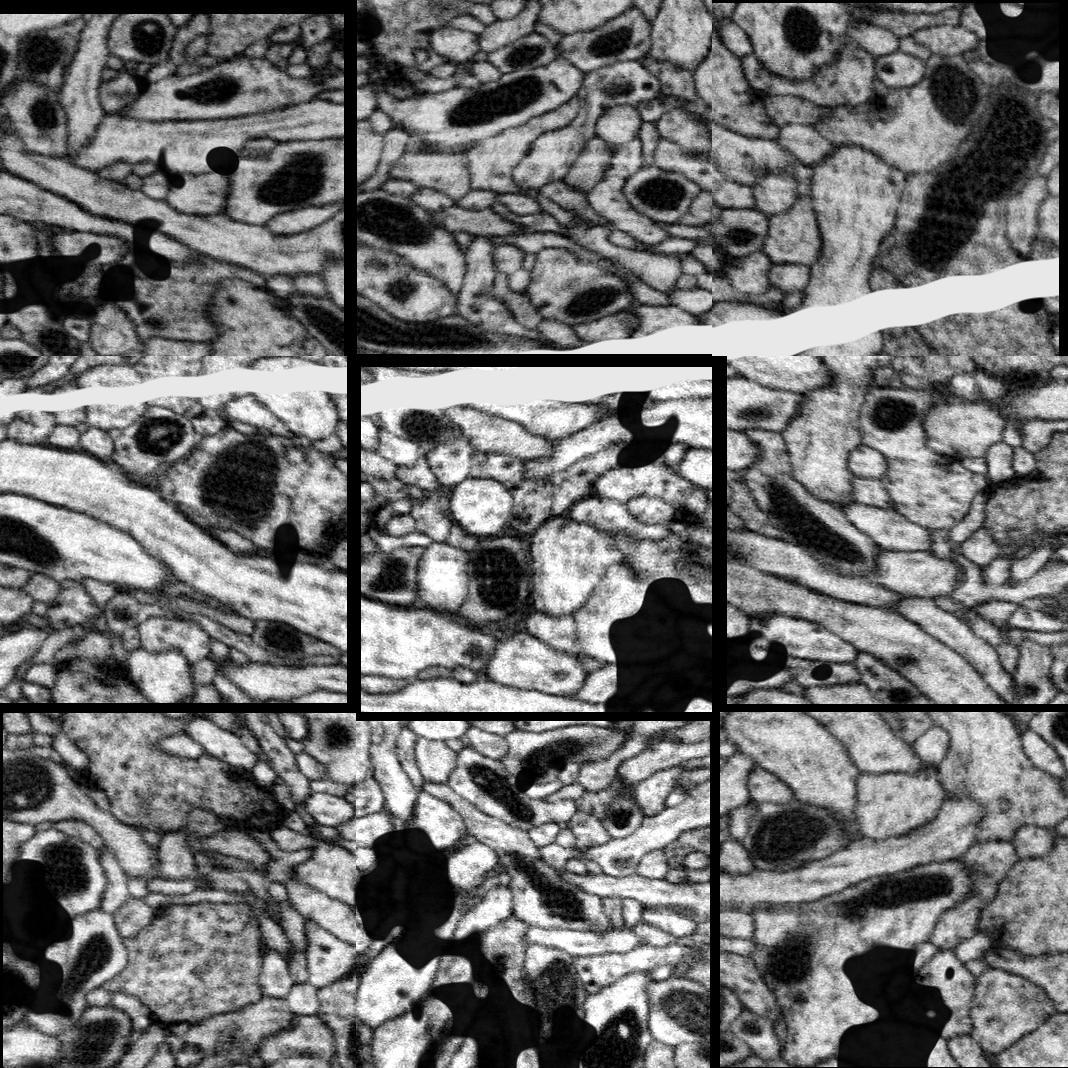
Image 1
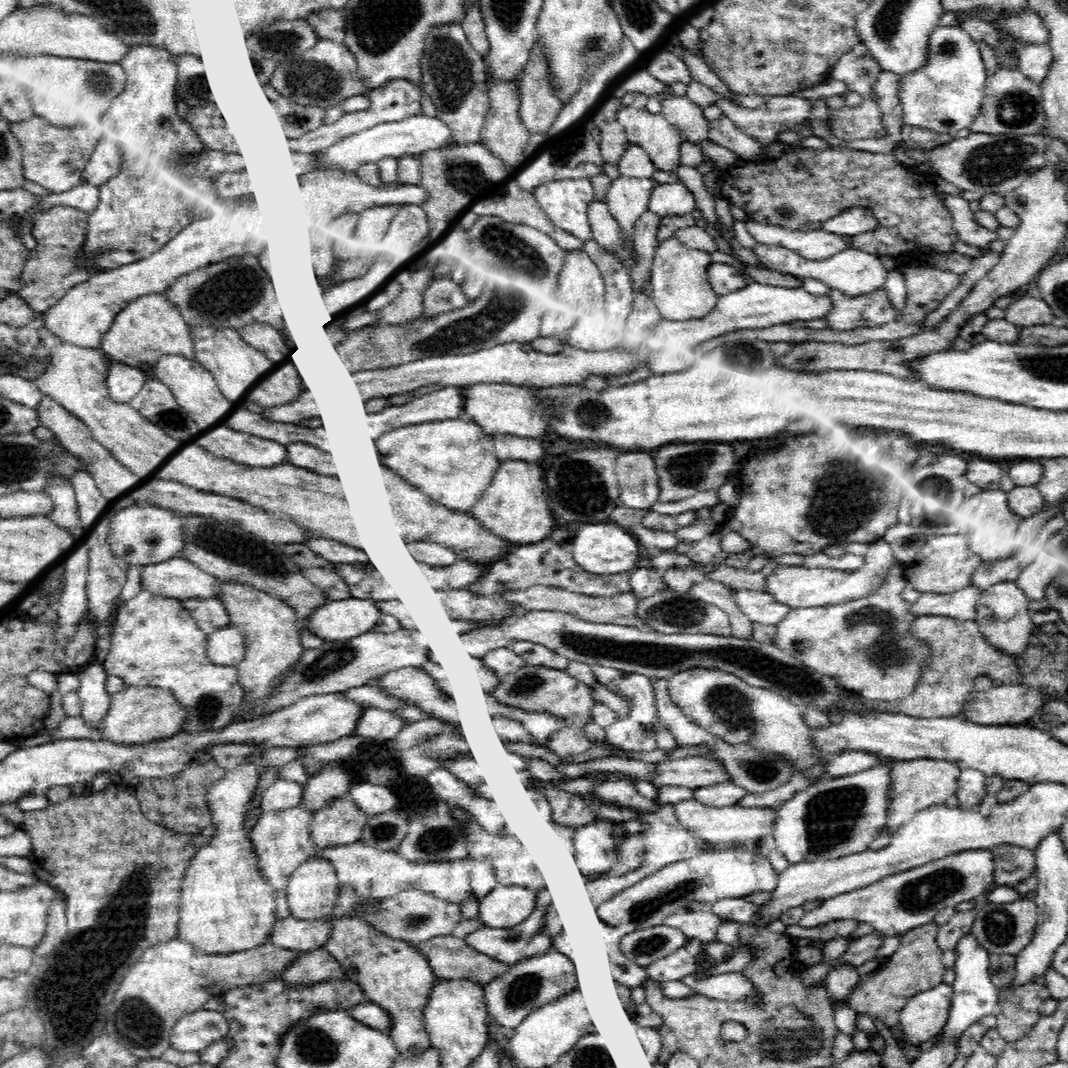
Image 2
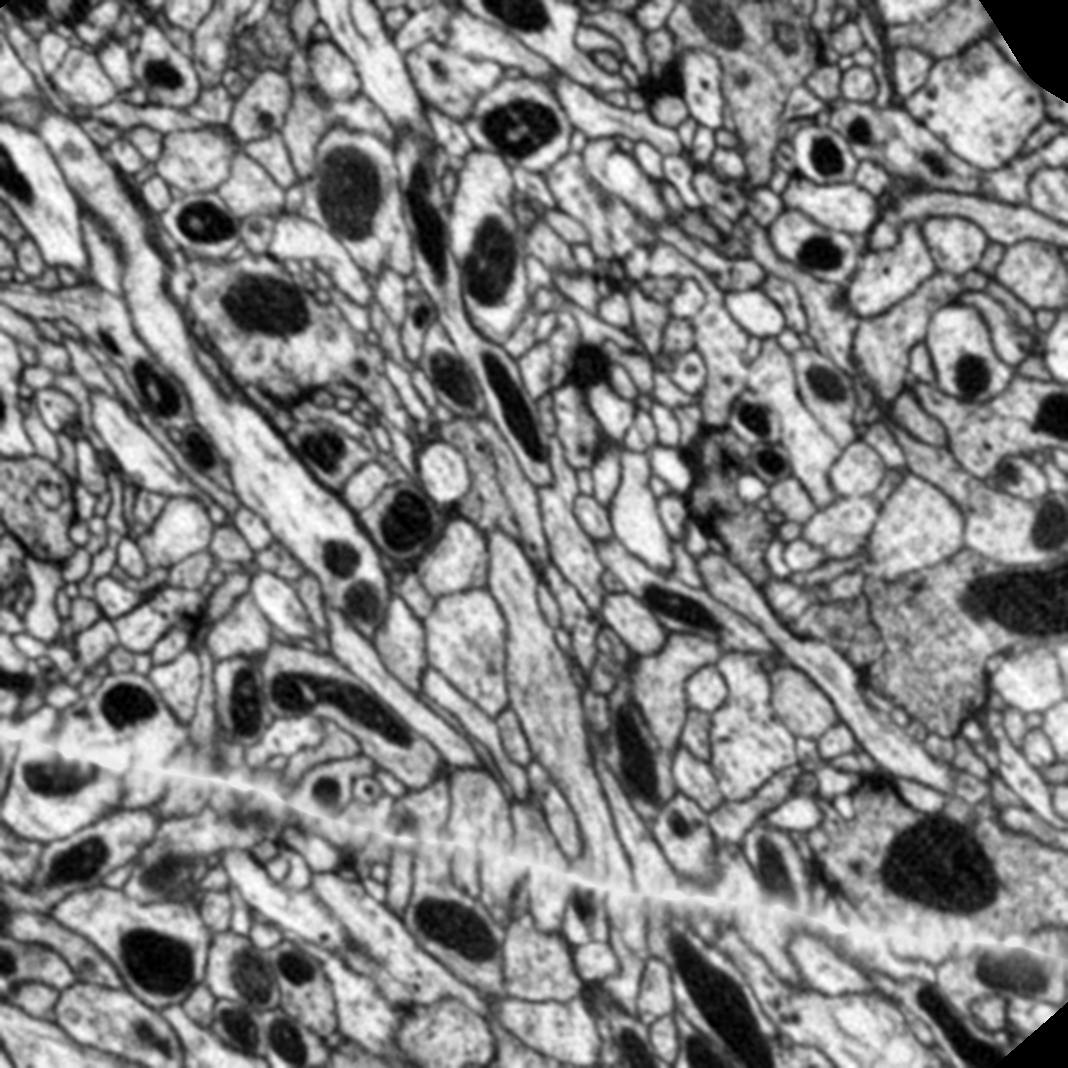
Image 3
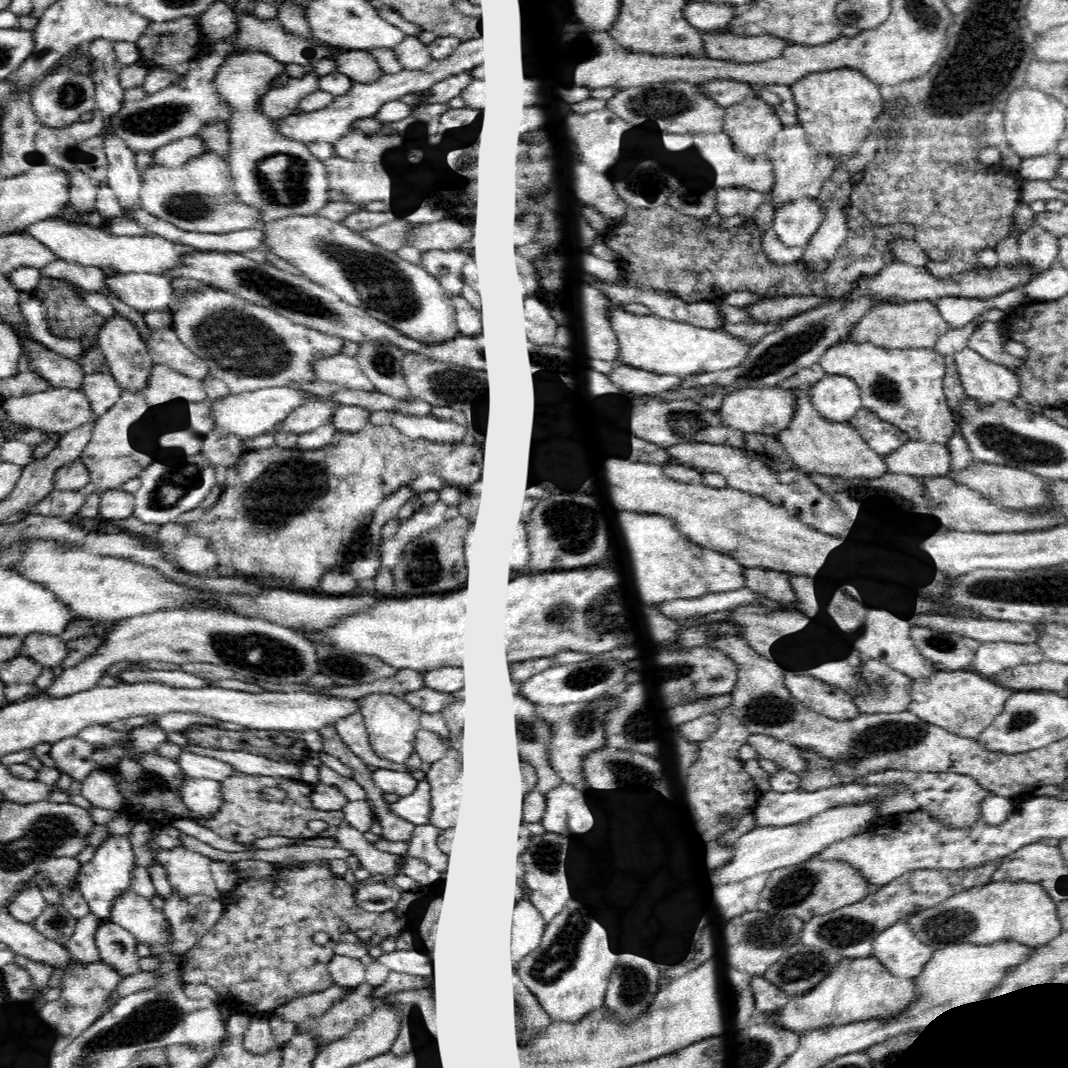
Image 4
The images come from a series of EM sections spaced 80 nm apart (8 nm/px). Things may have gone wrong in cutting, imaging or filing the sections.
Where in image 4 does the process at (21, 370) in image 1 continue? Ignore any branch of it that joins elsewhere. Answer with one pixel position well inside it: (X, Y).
(59, 411)

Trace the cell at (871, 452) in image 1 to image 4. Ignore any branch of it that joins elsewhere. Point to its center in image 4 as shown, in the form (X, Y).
(838, 399)

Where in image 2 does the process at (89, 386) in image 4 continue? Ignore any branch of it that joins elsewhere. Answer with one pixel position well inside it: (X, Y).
(1032, 580)

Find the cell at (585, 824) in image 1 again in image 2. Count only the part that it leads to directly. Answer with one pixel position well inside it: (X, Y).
(472, 180)

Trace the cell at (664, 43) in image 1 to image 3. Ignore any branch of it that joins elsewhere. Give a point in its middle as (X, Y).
(890, 276)

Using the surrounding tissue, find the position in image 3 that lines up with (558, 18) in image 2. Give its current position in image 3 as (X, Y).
(44, 821)

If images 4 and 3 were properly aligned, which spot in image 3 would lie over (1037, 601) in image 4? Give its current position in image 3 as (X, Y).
(675, 958)

